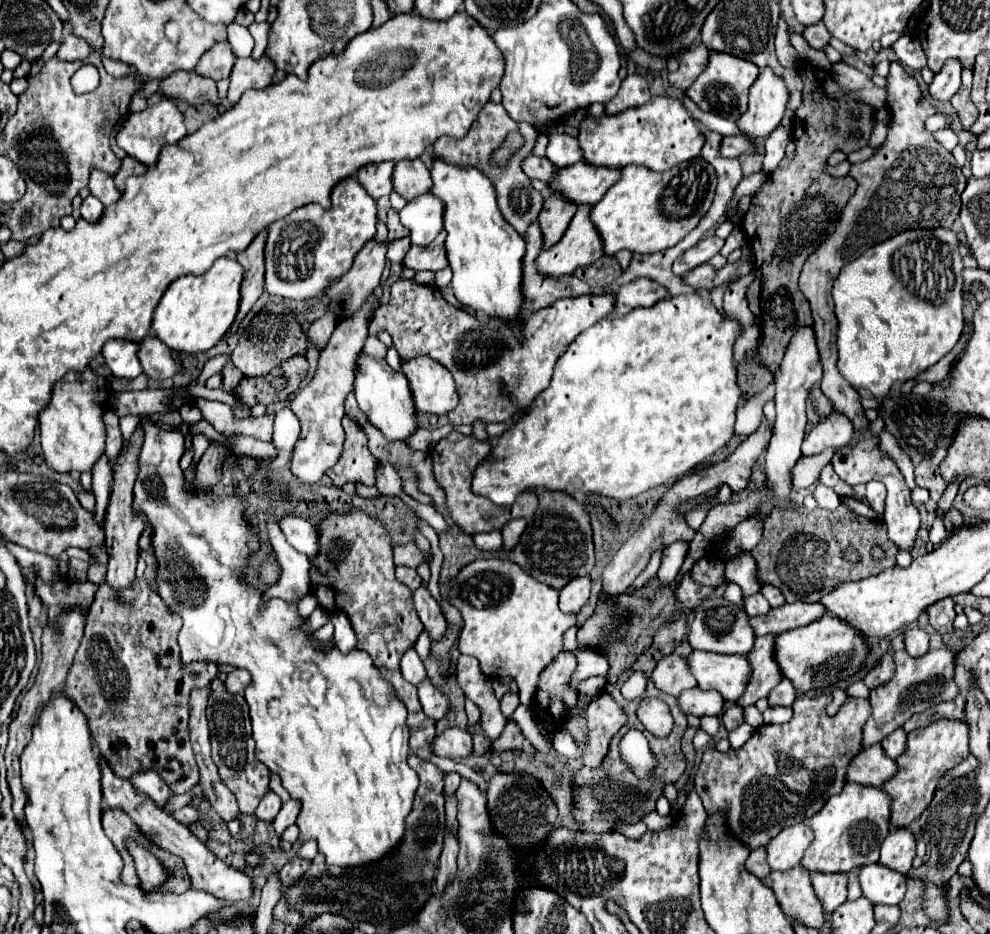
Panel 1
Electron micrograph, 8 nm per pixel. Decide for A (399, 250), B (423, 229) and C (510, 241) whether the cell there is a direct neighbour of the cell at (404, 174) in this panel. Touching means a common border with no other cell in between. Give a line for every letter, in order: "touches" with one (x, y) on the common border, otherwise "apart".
A: apart
B: touches (419, 196)
C: touches (431, 181)

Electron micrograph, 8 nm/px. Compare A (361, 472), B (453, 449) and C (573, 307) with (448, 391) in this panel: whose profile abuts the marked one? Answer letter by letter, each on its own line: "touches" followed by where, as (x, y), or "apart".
A: apart
B: apart
C: touches (446, 368)

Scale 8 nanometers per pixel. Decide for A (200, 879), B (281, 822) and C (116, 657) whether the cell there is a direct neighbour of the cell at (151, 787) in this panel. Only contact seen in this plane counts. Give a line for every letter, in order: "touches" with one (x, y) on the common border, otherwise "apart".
A: touches (145, 794)
B: apart
C: touches (157, 775)

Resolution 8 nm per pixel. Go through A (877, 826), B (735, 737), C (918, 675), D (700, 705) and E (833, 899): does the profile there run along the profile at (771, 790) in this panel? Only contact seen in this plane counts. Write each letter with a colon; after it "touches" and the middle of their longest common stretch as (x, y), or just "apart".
A: touches (827, 800)
B: touches (745, 742)
C: touches (866, 721)
D: apart
E: apart

